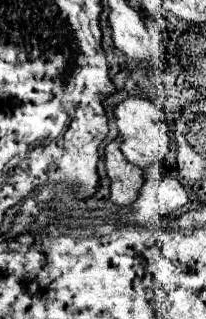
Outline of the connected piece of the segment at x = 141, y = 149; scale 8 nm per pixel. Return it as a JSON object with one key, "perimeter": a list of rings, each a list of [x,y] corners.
{"perimeter":[[[128,97],[126,101],[116,105],[116,127],[122,139],[122,153],[130,163],[136,163],[142,171],[164,163],[170,151],[170,137],[168,137],[168,123],[166,113],[160,111],[150,99],[146,97]]]}

